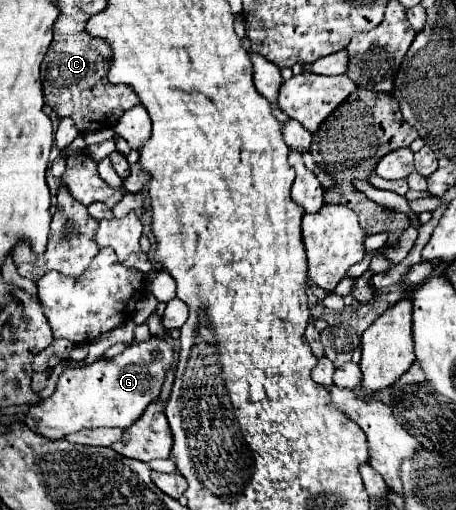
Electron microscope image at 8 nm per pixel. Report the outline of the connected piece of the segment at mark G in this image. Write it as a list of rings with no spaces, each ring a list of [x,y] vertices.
[[[151,337],[145,343],[127,347],[113,359],[97,359],[81,369],[63,369],[55,385],[55,393],[41,405],[29,407],[23,421],[31,431],[47,437],[49,441],[59,441],[83,427],[127,429],[127,425],[139,419],[145,407],[159,397],[165,373],[173,361],[171,355],[171,345],[165,339]]]

